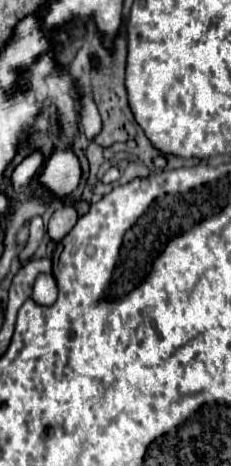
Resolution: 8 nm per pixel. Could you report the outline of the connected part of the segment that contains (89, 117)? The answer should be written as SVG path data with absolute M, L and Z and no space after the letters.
M83 97L83 109L81 109L81 121L83 121L83 133L87 139L93 139L101 131L101 117L91 97Z

